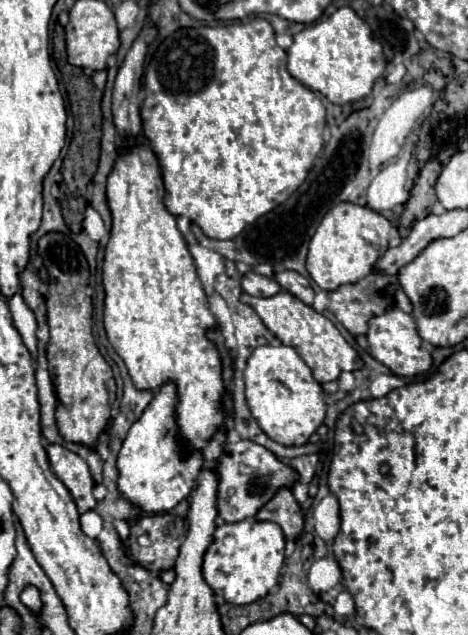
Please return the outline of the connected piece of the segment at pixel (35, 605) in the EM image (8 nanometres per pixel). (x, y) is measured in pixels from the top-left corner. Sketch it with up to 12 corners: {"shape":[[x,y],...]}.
{"shape":[[26,586],[20,600],[32,614],[40,614],[40,590]]}

